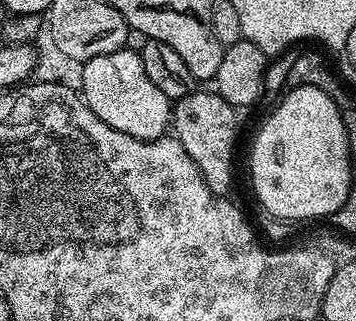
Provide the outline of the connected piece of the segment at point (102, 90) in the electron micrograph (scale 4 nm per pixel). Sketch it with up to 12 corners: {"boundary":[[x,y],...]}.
{"boundary":[[141,54],[81,64],[80,94],[104,125],[163,138],[172,100]]}

